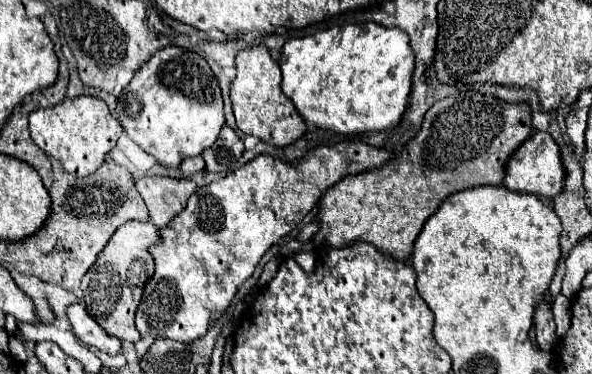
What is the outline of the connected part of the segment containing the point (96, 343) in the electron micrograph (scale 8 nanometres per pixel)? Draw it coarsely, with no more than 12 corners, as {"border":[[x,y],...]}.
{"border":[[83,303],[67,307],[77,339],[97,351],[119,355],[121,341],[103,333]]}

